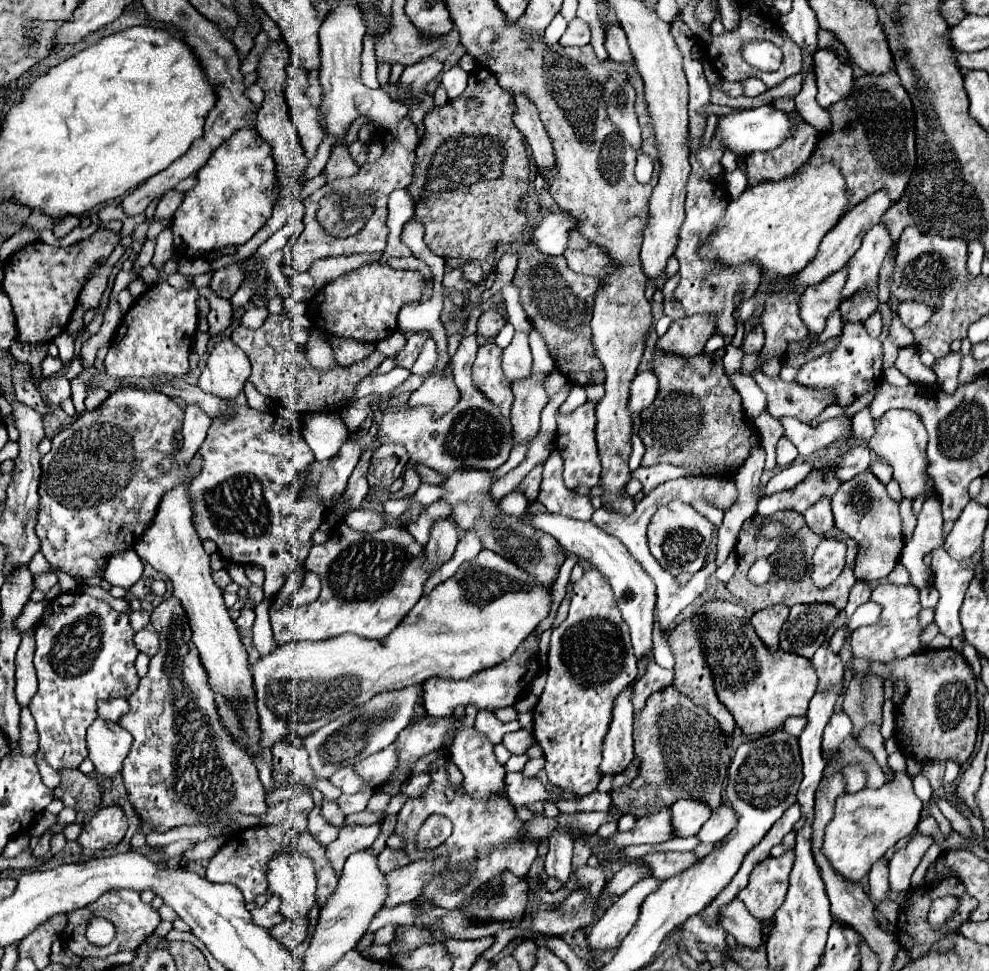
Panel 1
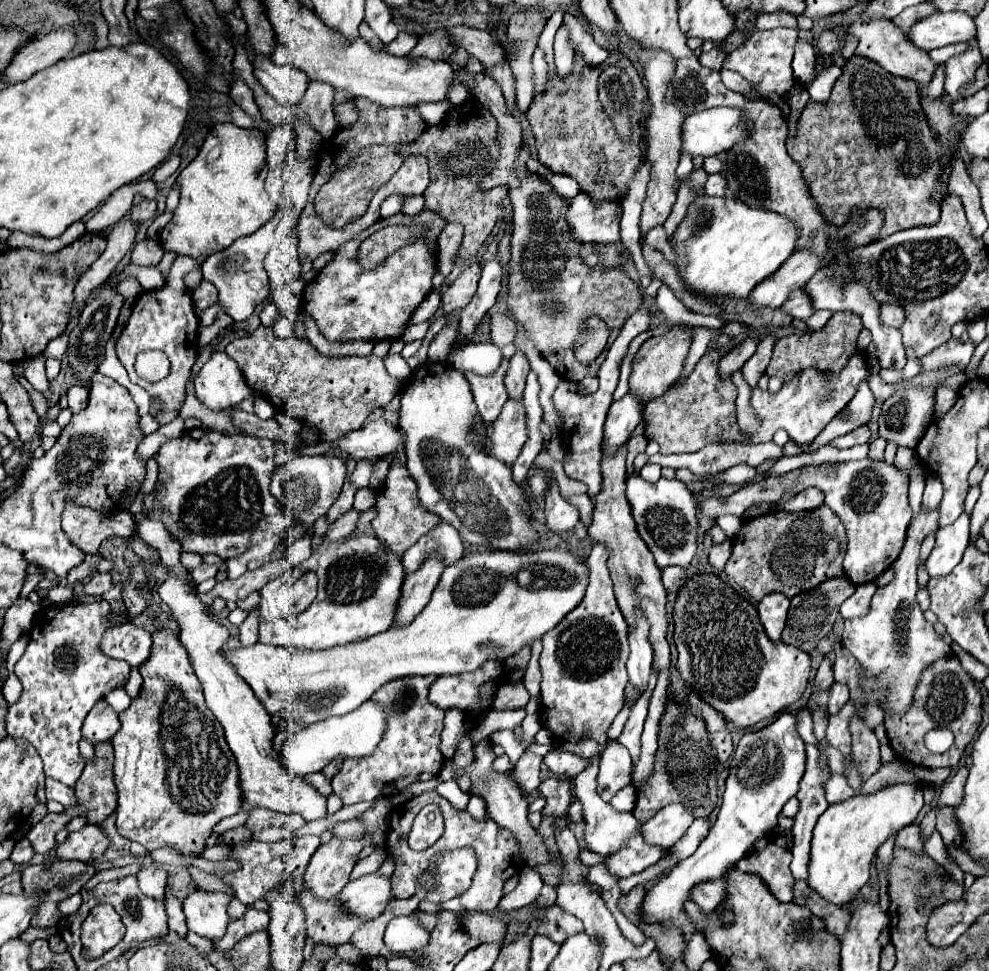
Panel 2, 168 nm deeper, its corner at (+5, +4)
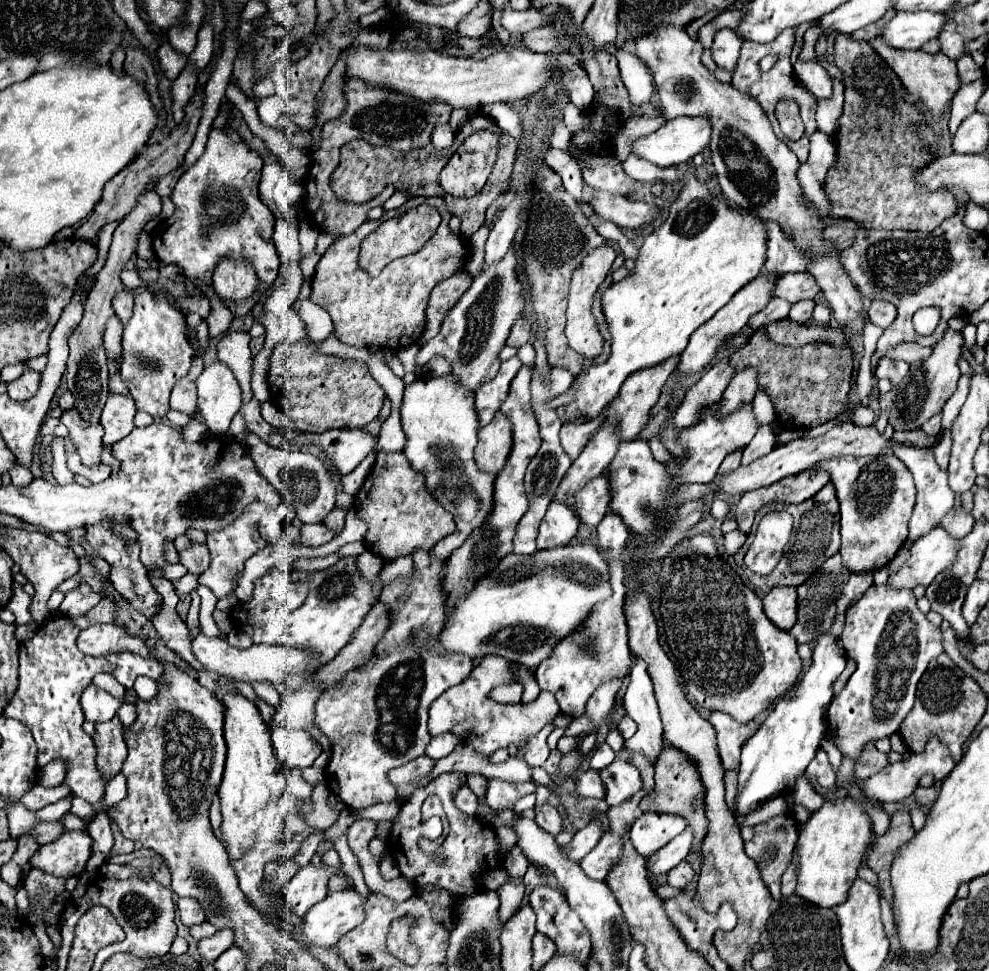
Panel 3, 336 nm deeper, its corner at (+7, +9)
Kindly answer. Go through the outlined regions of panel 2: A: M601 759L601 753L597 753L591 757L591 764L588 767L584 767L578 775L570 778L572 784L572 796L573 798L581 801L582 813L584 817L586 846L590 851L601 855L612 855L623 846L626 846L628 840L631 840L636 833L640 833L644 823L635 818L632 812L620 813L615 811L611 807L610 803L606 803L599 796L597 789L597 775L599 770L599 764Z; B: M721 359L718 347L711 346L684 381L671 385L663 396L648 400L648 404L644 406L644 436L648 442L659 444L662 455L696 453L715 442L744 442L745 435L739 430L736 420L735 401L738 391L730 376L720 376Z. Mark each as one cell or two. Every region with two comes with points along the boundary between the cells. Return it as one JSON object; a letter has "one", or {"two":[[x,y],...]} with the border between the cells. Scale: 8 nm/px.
{"A":"one","B":"one"}

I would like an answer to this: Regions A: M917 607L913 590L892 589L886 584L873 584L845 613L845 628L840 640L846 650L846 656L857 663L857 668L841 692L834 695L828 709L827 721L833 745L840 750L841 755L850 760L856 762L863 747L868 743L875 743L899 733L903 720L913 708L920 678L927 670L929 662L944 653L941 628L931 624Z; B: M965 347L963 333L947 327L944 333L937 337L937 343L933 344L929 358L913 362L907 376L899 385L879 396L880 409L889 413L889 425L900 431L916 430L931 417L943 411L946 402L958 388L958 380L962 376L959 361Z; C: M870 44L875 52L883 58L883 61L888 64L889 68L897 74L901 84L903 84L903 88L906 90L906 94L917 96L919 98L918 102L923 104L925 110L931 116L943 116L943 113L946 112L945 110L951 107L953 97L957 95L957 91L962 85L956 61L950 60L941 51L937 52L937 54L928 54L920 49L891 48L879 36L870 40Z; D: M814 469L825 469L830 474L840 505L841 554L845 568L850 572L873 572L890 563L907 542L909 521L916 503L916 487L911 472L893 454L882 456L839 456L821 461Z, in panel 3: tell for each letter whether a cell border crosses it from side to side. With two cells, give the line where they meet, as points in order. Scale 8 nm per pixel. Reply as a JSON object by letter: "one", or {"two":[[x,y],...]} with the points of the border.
{"A":"one","B":"one","C":"one","D":"one"}

